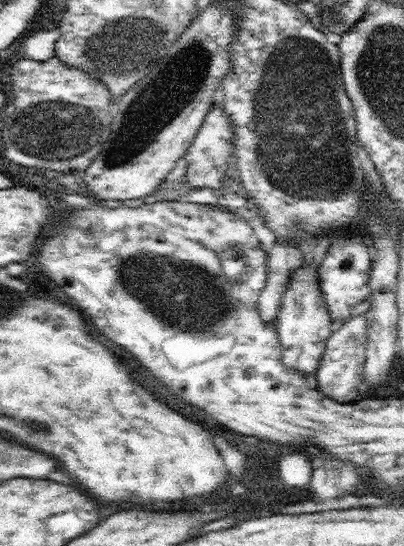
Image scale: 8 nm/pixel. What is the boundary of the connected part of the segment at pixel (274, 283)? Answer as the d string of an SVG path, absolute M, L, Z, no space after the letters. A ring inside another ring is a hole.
M272 244L268 250L268 264L266 264L266 286L258 298L258 314L264 324L274 324L282 294L290 282L290 274L300 268L302 254L298 244Z

